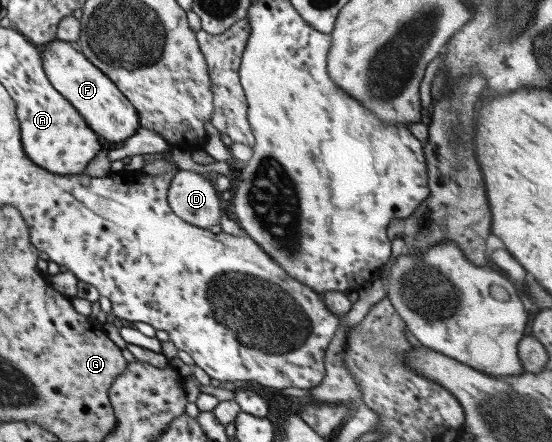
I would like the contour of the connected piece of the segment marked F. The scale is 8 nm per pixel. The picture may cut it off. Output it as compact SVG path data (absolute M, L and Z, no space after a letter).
M55 38L45 44L40 56L48 83L81 115L87 126L108 144L125 141L140 128L137 110L106 75L86 60L74 44Z

